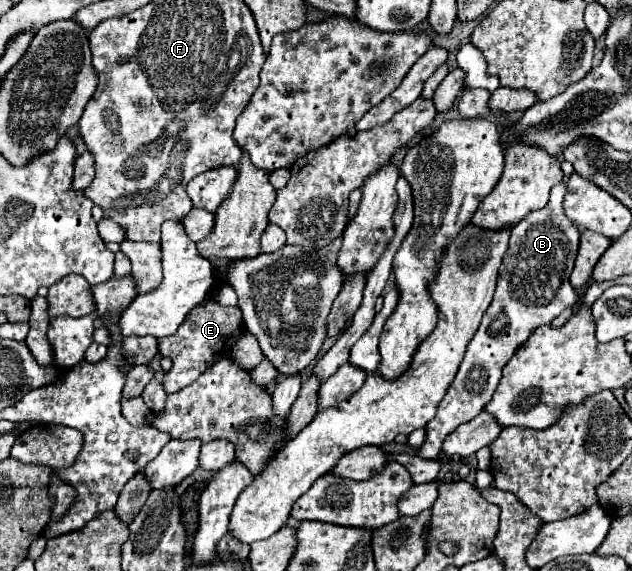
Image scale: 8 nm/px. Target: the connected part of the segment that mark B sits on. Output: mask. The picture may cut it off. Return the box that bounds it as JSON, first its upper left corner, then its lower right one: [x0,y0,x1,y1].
[416,183,580,459]

